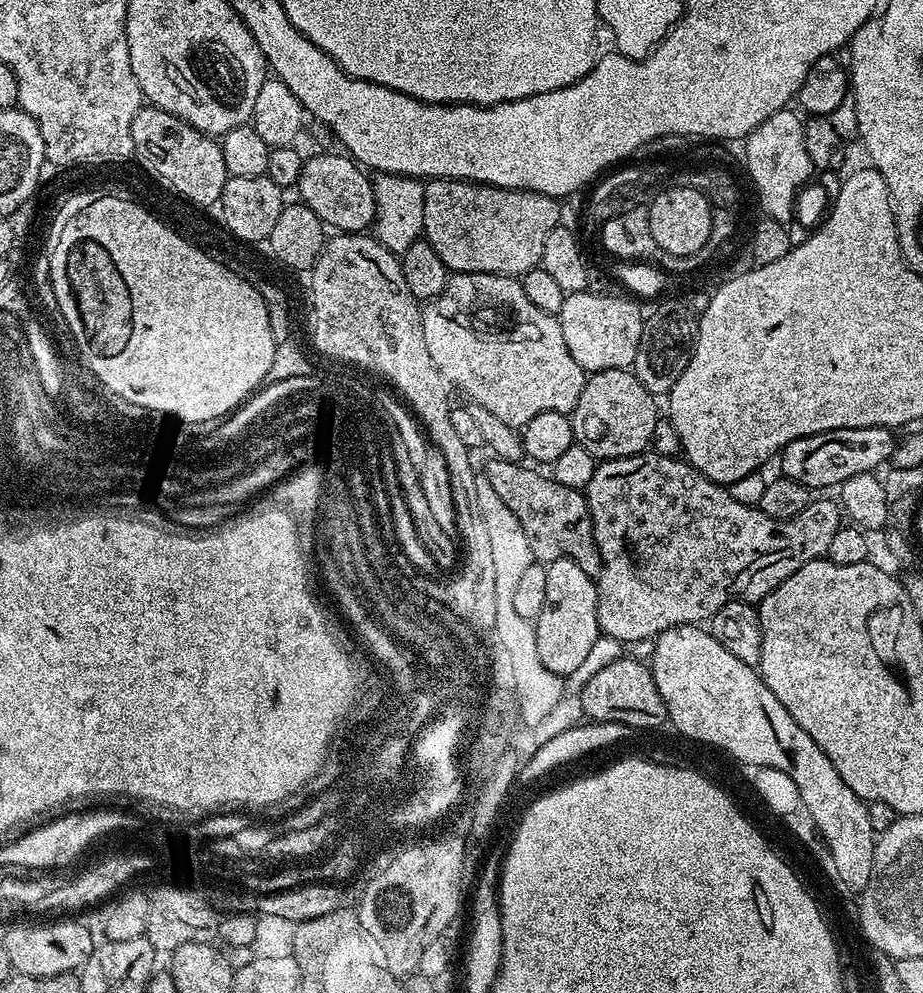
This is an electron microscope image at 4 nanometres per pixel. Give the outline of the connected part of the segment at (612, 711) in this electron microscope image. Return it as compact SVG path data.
M620 658L604 664L600 669L593 671L583 689L579 693L580 710L586 717L594 709L594 714L601 717L608 717L609 720L621 722L628 720L628 723L651 724L660 718L662 698L654 686L651 667L647 663Z

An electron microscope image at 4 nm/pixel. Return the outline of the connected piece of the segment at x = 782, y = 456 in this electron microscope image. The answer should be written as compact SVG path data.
M839 428L803 436L779 452L779 475L783 479L804 484L810 490L835 489L856 474L875 473L879 464L887 465L894 447L892 436L893 433L886 428Z

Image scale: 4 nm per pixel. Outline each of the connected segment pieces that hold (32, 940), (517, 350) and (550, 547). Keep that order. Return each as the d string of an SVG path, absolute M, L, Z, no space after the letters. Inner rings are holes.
M60 920L57 924L32 924L29 928L12 928L8 932L8 937L3 937L2 942L8 951L11 967L21 976L57 976L63 972L75 973L84 967L86 958L90 958L94 947L91 930L76 920Z
M457 272L457 273L455 273L455 274L452 274L452 275L449 275L449 278L448 278L448 285L446 285L446 286L445 286L445 287L444 287L444 289L443 289L443 290L442 290L442 294L438 294L438 295L437 295L437 296L435 296L435 298L434 298L434 299L432 299L432 300L429 300L429 301L427 301L427 303L425 303L425 304L424 304L424 305L423 305L423 308L422 308L422 314L421 314L421 320L422 320L422 331L423 331L423 333L424 333L424 335L425 335L425 338L426 338L426 348L427 348L427 350L429 350L429 352L430 352L430 360L431 360L431 362L433 362L433 364L434 364L434 366L435 366L435 367L436 367L436 368L437 368L437 370L438 370L438 371L439 371L439 372L440 372L440 376L441 376L441 378L442 378L442 379L443 379L443 380L444 380L444 381L445 381L445 382L447 382L447 383L448 383L448 384L449 384L449 385L451 385L451 387L452 387L452 388L453 388L453 389L455 389L455 388L454 388L454 387L456 387L456 388L457 388L457 390L458 390L458 391L460 391L460 392L465 392L465 394L466 394L466 395L468 395L468 396L469 396L469 398L470 398L470 399L469 399L469 401L471 401L471 403L472 403L472 404L477 404L477 405L478 405L478 406L482 406L482 407L483 407L483 408L485 408L485 409L486 409L486 410L490 410L490 414L494 414L494 418L499 418L499 420L501 420L501 422L506 422L506 426L510 426L510 427L511 427L511 428L514 428L514 429L517 429L517 430L520 430L520 429L523 429L523 427L524 427L524 425L525 425L525 424L528 424L528 423L529 423L529 422L530 422L530 418L534 418L534 414L542 414L542 413L543 413L543 412L563 412L563 413L565 413L565 414L570 414L570 413L571 413L571 412L572 412L572 411L573 411L573 410L574 410L574 406L575 406L575 405L576 405L576 403L577 403L577 402L578 402L578 398L579 398L579 397L580 397L580 395L581 395L581 394L582 394L582 386L583 386L583 385L584 385L584 381L585 381L585 379L586 379L586 373L585 373L585 372L584 372L584 371L583 371L583 370L582 370L582 366L578 366L578 362L574 362L574 358L573 358L573 356L572 356L572 355L570 355L570 350L566 350L566 342L565 342L565 341L564 341L564 339L563 339L563 338L562 338L562 330L561 330L561 329L560 329L560 325L559 325L559 323L558 323L558 320L557 320L557 317L554 317L554 316L551 316L551 315L550 315L550 314L546 314L546 318L549 318L549 320L542 320L542 322L544 322L544 328L541 328L541 329L539 329L539 331L537 331L537 332L536 332L536 333L535 333L535 335L533 335L533 336L536 336L536 337L534 337L534 338L533 338L533 340L483 340L483 338L482 338L482 337L480 337L480 336L483 336L483 335L481 335L481 333L480 333L480 332L479 332L479 331L476 331L476 330L473 330L473 329L471 329L471 328L468 328L468 300L470 300L470 296L508 296L508 302L514 302L514 306L518 306L518 310L520 310L520 312L528 312L528 314L526 314L526 318L528 318L528 320L530 320L530 318L532 318L532 320L538 320L538 318L542 318L542 312L539 312L539 311L538 311L538 310L537 310L537 307L536 307L536 306L534 306L534 302L530 302L530 298L526 298L526 290L525 290L525 289L524 289L524 285L523 285L523 283L521 283L521 281L520 281L520 280L519 280L519 279L517 279L517 277L515 277L515 276L503 276L503 275L500 275L500 274L498 274L498 273L464 273L464 272ZM442 294L443 294L443 295L444 295L444 296L448 296L448 294L450 294L450 296L448 296L448 298L444 298L444 308L446 308L446 310L438 310L438 308L436 308L436 306L434 306L434 302L438 302L438 298L439 298L439 299L440 299L440 300L442 300ZM452 298L456 298L456 300L460 300L460 302L456 302L456 306L458 306L458 308L462 308L462 322L460 322L460 316L458 316L458 314L456 314L456 310L452 310Z
M499 458L489 459L486 475L490 486L494 486L494 490L498 494L498 498L502 498L502 502L506 502L506 507L514 514L514 518L518 518L518 522L522 522L522 530L526 530L526 538L530 542L530 550L533 557L537 561L543 562L545 565L554 562L558 558L566 558L578 562L578 566L582 566L582 570L586 570L586 574L592 577L599 577L600 574L600 555L598 554L598 546L594 542L594 534L592 533L592 519L588 513L588 502L585 493L578 488L567 488L559 484L557 480L552 479L551 475L544 476L535 467L523 468L523 463L515 460L501 460Z

